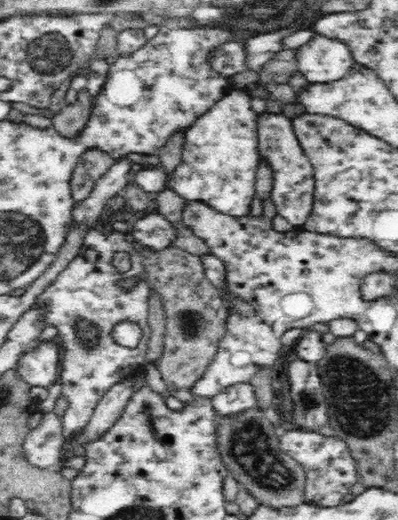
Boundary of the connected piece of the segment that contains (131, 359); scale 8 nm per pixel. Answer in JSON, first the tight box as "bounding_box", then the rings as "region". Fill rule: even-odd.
{"bounding_box":[36,229,151,462],"region":[[[95,229],[84,236],[84,246],[80,249],[79,255],[75,257],[73,261],[60,273],[57,277],[57,281],[54,284],[47,287],[46,292],[39,296],[36,303],[42,303],[43,301],[51,301],[54,304],[53,315],[50,317],[50,323],[58,327],[57,337],[61,338],[62,348],[65,349],[65,355],[62,357],[62,371],[60,373],[59,380],[62,382],[62,393],[68,399],[68,408],[62,415],[63,422],[63,439],[64,456],[62,461],[66,462],[74,456],[82,454],[82,447],[87,443],[83,440],[87,437],[87,425],[90,424],[90,419],[94,415],[95,408],[98,407],[99,401],[105,395],[108,390],[115,383],[119,383],[123,377],[127,377],[127,373],[133,366],[143,366],[146,361],[146,351],[148,348],[148,339],[150,338],[150,327],[148,324],[148,315],[150,312],[150,296],[151,289],[148,285],[148,279],[146,279],[146,269],[142,264],[142,256],[133,246],[133,239],[128,232],[116,232],[111,229],[109,232]],[[86,248],[94,248],[98,252],[98,260],[91,264],[85,259],[84,252]],[[117,251],[127,251],[131,255],[131,268],[124,273],[117,271],[113,266],[113,255]],[[133,275],[141,275],[144,279],[141,279],[137,283],[137,287],[127,293],[127,291],[121,291],[115,283],[123,277],[133,277]],[[122,321],[134,321],[143,330],[143,335],[137,347],[123,347],[120,346],[113,336],[111,330]]]}

